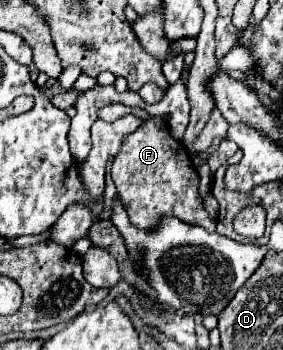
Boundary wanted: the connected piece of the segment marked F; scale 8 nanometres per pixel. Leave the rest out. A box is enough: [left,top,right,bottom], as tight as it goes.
[99,105,215,231]

